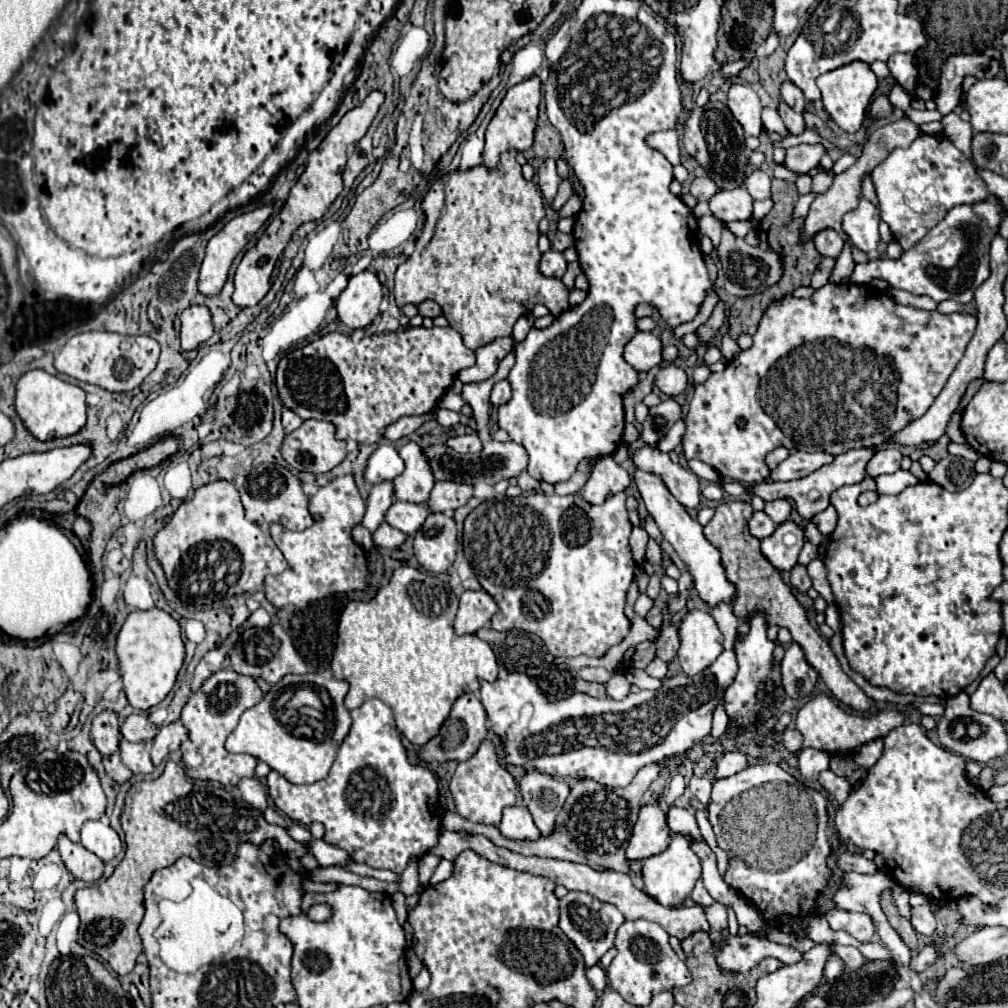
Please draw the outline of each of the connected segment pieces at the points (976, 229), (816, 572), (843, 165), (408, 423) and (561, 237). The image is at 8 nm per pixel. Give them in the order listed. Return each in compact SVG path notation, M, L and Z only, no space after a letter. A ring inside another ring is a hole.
M986 199L974 205L958 205L948 211L948 215L932 229L928 235L916 243L910 251L902 253L898 261L892 259L872 259L864 265L856 265L850 281L870 283L880 277L890 283L890 287L910 291L914 295L928 295L936 303L944 299L954 299L958 303L970 303L974 291L988 279L988 247L990 239L998 233L1000 213L1004 207L998 199ZM986 247L986 253L984 253Z
M814 559L808 567L808 575L812 579L812 587L818 591L818 595L828 603L828 605L834 605L834 595L830 591L830 585L826 581L826 567L822 563L822 559Z
M844 153L836 163L834 163L834 167L832 167L832 171L836 173L836 175L840 175L840 173L844 173L846 169L850 169L852 165L856 163L856 159L850 155L850 153Z
M430 413L430 415L418 415L418 417L402 417L394 423L390 423L386 429L384 429L384 439L390 439L390 441L400 441L402 437L408 437L412 435L422 423L434 419L436 413Z
M556 233L554 235L554 241L552 241L552 249L556 249L556 251L566 251L566 249L570 249L570 247L574 247L574 237L572 235L566 235L566 233Z

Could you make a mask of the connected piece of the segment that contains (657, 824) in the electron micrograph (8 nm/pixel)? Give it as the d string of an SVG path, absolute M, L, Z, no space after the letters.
M654 803L640 809L638 821L634 825L632 837L628 841L626 857L630 861L646 859L650 855L662 853L670 843L670 827L666 823L666 811Z

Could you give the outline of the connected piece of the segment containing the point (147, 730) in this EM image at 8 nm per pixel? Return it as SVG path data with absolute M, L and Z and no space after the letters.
M134 713L120 725L120 733L132 743L144 743L158 733L158 727L152 725L144 713Z

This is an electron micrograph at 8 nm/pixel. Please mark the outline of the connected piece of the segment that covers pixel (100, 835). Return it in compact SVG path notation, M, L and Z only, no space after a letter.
M86 821L82 825L82 839L80 843L96 853L104 863L108 863L110 859L114 859L120 849L122 849L122 841L118 837L118 833L104 821Z

